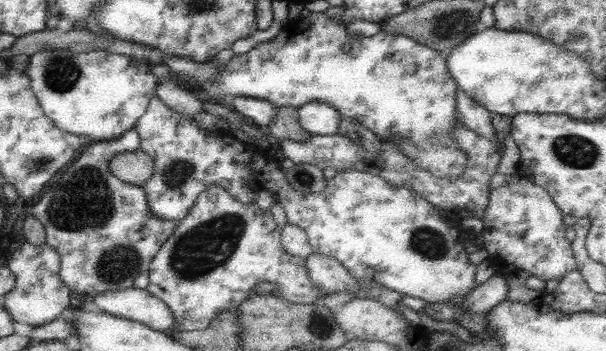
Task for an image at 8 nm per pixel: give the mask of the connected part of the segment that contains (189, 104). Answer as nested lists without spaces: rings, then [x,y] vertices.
[[[160,80],[156,86],[156,96],[178,116],[186,116],[192,120],[196,114],[202,114],[202,100],[178,86],[176,80]]]

